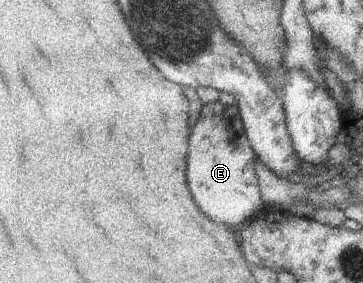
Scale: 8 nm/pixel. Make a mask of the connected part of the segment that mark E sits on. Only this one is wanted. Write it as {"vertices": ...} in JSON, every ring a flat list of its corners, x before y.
{"vertices":[[218,101,218,104,204,106,194,130,196,132,190,138,186,174,190,190,194,190,194,198,198,198,198,206,202,206,202,210,206,210,214,222,228,226,242,224,258,210,264,210,266,202,261,195,258,158,251,148,238,105,226,108]]}

